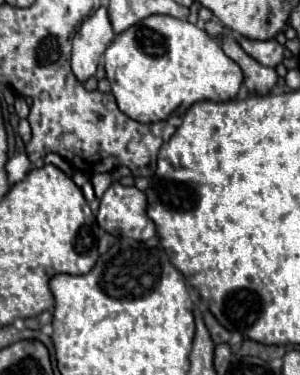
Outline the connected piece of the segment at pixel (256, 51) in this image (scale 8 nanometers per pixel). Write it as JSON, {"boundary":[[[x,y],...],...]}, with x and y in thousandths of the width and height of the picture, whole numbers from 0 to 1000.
{"boundary":[[[793,93],[793,115],[813,125],[827,147],[840,147],[853,163],[867,163],[887,179],[920,179],[947,157],[947,125],[920,104],[853,109],[853,104],[820,104]]]}

